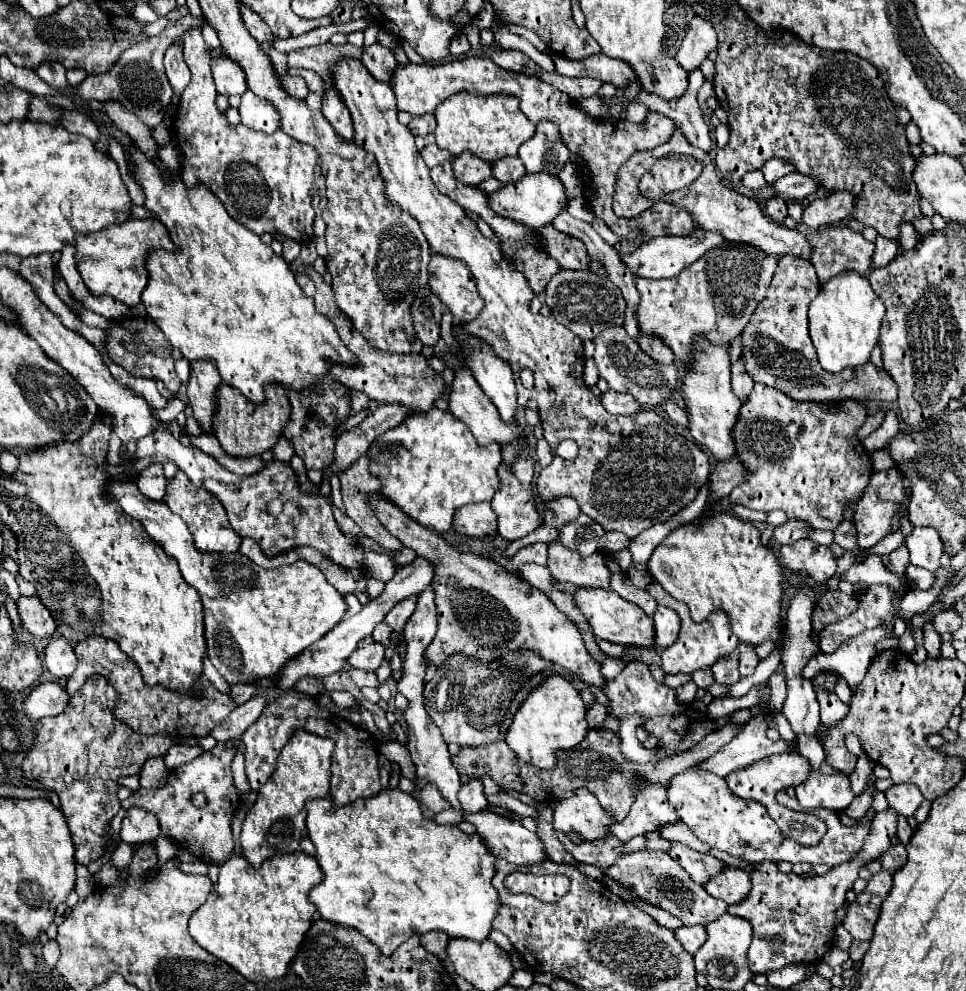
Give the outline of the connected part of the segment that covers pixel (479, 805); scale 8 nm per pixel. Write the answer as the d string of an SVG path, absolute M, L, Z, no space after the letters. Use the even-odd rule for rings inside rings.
M479 779L463 785L457 793L457 799L461 801L461 809L465 813L479 813L483 809L489 809L489 803L483 793L483 783Z

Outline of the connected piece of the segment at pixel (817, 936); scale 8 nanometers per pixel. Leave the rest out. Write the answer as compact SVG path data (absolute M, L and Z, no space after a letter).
M887 807L885 811L877 811L873 815L873 821L871 821L871 833L869 837L865 839L865 845L861 849L861 853L857 853L857 857L853 857L851 861L843 863L843 865L837 865L833 867L829 873L825 875L817 875L815 879L811 877L801 877L801 875L795 875L795 873L781 873L777 869L775 863L757 863L757 869L751 873L751 893L745 901L737 903L737 905L731 905L727 913L731 915L737 915L737 917L743 917L747 919L751 925L753 925L753 941L751 941L751 947L749 947L749 969L755 973L755 975L765 975L769 971L777 971L777 969L783 969L787 965L799 965L799 963L817 963L833 945L833 939L835 939L835 911L845 903L845 893L847 889L853 887L855 879L859 877L859 869L879 857L887 847L889 847L889 839L897 833L897 811Z

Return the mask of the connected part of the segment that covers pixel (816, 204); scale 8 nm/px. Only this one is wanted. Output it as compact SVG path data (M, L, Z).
M835 191L827 197L819 197L811 201L803 211L803 225L809 229L821 229L827 225L835 225L837 221L845 219L853 211L853 195Z

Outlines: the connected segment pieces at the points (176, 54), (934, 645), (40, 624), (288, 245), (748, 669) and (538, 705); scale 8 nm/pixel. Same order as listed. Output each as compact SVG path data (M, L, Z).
M171 45L167 49L167 53L165 53L165 71L167 71L169 83L173 85L173 91L177 95L181 95L181 91L187 87L187 83L191 79L191 73L189 73L187 63L183 61L183 53L181 53L179 45Z
M925 621L921 631L923 631L923 647L927 651L927 657L939 659L941 657L941 635L933 629L931 621Z
M21 597L17 601L17 607L27 633L37 639L49 639L55 635L57 625L45 605L39 601L39 597Z
M285 239L283 241L283 259L287 263L291 263L299 255L299 251L301 251L301 245L297 241L293 241L293 239Z
M739 643L739 673L741 677L747 677L755 671L759 659L755 655L755 649L753 645L745 645L745 643Z
M551 675L519 707L505 741L523 763L529 763L537 769L555 769L559 751L571 749L587 737L589 723L585 715L587 707L579 691L561 675Z

